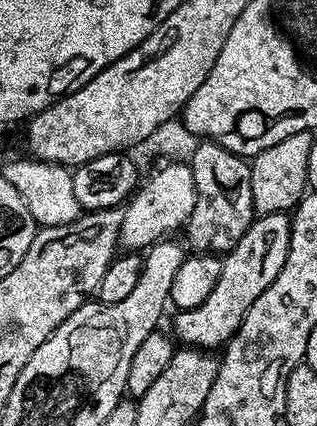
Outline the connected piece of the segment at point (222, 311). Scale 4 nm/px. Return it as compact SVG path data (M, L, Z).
M286 211L260 215L249 225L245 237L237 241L237 245L226 252L223 259L221 277L217 277L217 285L213 285L213 293L201 301L196 307L185 307L176 310L175 320L170 330L180 344L191 349L222 348L239 331L241 321L245 321L245 313L249 313L249 305L277 281L277 273L281 273L281 265L285 265L285 257L289 257L289 237L291 236L291 216Z

